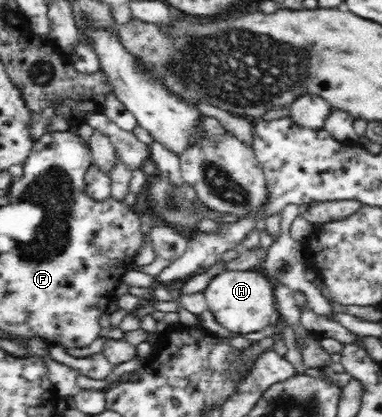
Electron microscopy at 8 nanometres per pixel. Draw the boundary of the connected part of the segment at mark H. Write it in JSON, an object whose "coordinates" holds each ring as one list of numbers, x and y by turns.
{"coordinates":[[260,268,227,269,215,274,204,289,206,306,213,313,217,323,228,331,248,333,261,331,275,323,280,315,276,310,275,282,270,280]]}

